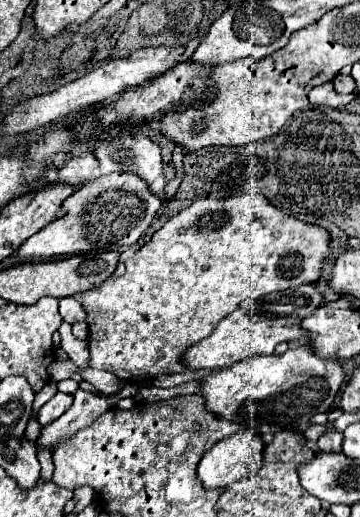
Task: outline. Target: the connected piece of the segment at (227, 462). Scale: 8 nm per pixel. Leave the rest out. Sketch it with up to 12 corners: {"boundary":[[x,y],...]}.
{"boundary":[[250,428],[220,440],[198,462],[204,488],[226,488],[262,464]]}

